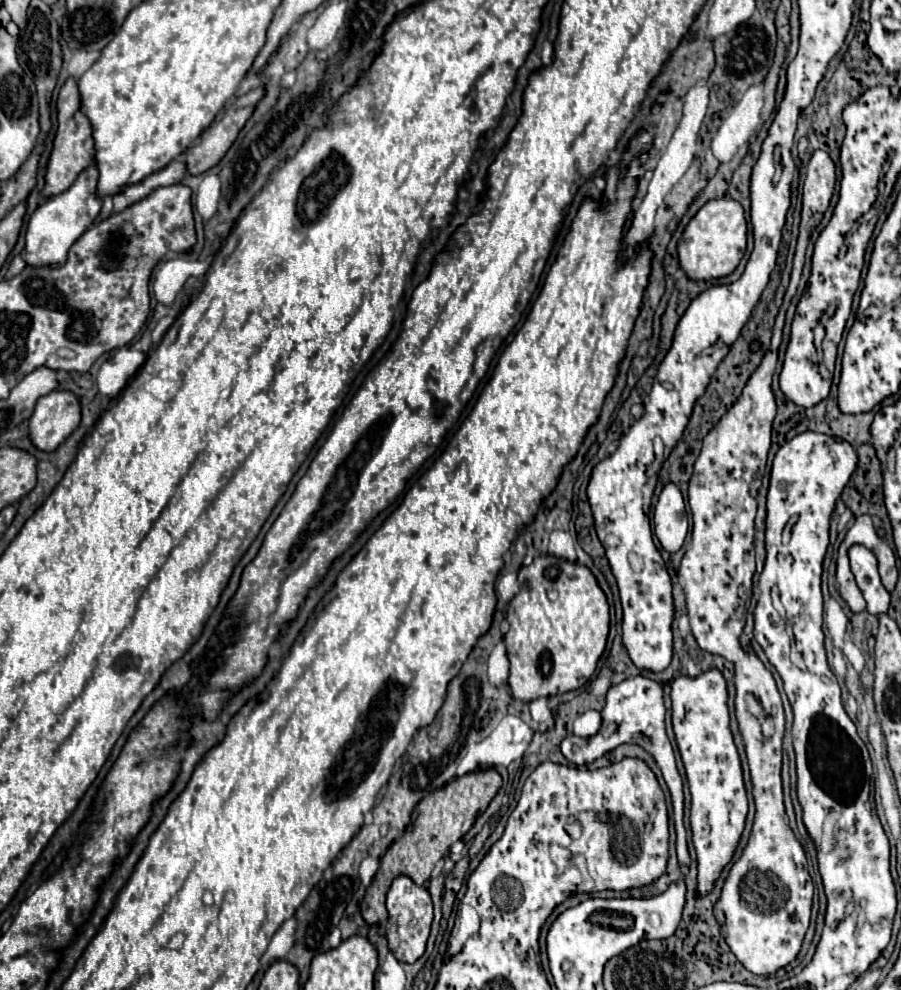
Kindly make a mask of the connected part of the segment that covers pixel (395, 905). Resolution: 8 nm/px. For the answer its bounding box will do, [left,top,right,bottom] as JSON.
[386,876,432,964]

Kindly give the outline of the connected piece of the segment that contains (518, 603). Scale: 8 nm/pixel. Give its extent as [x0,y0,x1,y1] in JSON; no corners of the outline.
[504,556,610,702]

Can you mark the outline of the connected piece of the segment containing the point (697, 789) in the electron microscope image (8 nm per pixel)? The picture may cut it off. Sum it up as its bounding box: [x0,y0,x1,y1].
[672,668,748,894]

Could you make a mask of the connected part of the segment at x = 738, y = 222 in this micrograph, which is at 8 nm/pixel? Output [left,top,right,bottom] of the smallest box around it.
[676,200,746,280]

